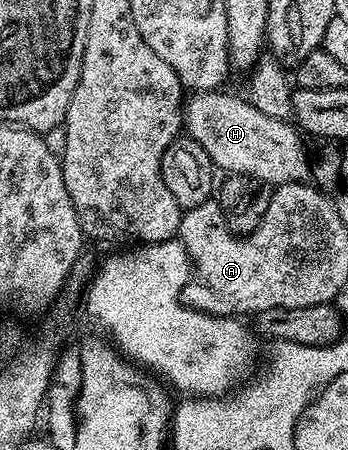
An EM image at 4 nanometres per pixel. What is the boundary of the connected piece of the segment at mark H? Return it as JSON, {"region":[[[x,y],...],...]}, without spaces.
{"region":[[[224,92],[195,94],[190,97],[191,100],[187,100],[183,110],[183,124],[187,136],[200,144],[214,165],[219,170],[224,169],[223,172],[226,173],[250,175],[272,187],[309,180],[310,159],[306,156],[305,145],[300,141],[299,130],[287,120],[268,117],[252,106],[247,98]]]}

